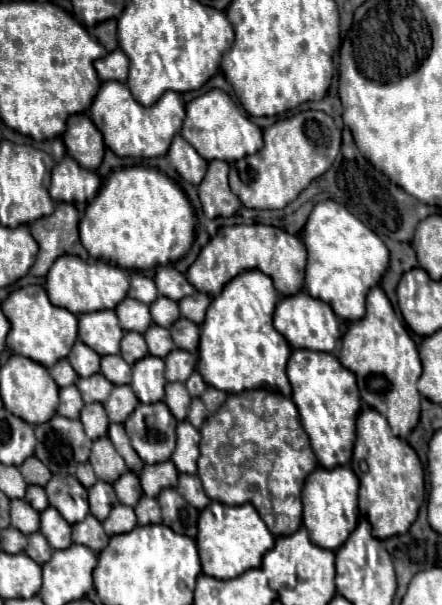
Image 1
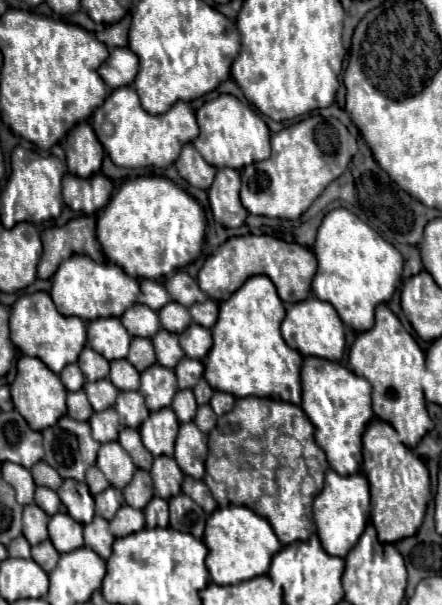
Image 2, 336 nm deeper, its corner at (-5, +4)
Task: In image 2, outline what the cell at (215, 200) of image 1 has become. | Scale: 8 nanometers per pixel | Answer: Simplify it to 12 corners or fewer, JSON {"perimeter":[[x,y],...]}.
{"perimeter":[[220,168],[208,190],[214,220],[224,228],[244,224],[240,174]]}

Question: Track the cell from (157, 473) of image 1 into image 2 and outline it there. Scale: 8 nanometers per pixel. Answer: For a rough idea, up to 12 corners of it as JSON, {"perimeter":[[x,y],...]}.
{"perimeter":[[170,456],[154,458],[154,494],[180,494],[184,474]]}

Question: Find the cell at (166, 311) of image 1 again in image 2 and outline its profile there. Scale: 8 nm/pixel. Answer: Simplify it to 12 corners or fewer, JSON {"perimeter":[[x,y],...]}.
{"perimeter":[[168,302],[160,312],[162,328],[182,334],[192,322],[186,306]]}

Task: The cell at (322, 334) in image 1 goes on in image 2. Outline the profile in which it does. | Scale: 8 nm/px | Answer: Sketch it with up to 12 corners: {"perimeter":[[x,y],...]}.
{"perimeter":[[314,296],[288,306],[286,344],[338,362],[344,324]]}

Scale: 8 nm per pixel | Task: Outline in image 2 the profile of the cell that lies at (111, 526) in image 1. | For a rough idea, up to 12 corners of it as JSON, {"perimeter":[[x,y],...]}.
{"perimeter":[[122,506],[110,520],[116,538],[144,528],[144,514]]}

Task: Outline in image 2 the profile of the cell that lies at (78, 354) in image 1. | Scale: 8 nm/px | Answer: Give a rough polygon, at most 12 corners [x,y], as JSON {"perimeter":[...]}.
{"perimeter":[[86,346],[78,368],[86,380],[108,378],[110,362]]}

